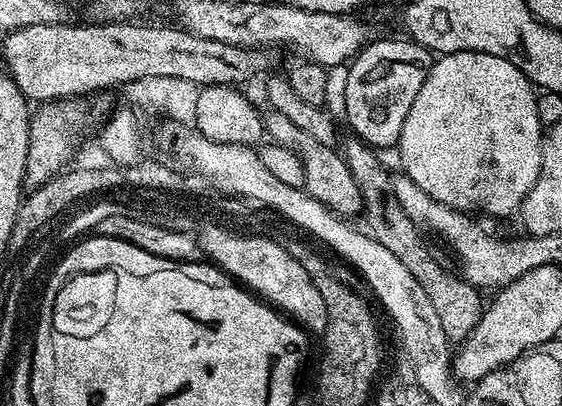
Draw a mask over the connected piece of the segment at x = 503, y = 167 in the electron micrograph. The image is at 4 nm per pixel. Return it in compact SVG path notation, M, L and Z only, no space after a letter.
M460 51L454 55L442 55L434 62L433 67L427 73L427 81L423 81L423 89L415 96L415 102L411 104L411 113L407 113L407 121L403 121L401 130L401 142L399 152L401 151L401 163L404 174L419 185L433 200L443 201L443 205L454 207L457 211L474 213L473 211L482 211L485 215L513 215L516 216L521 209L521 202L531 193L531 185L539 177L541 168L541 140L543 138L543 128L539 121L537 112L538 92L534 84L529 82L528 77L520 71L511 61L503 57L495 57L491 53L475 53L474 51Z

